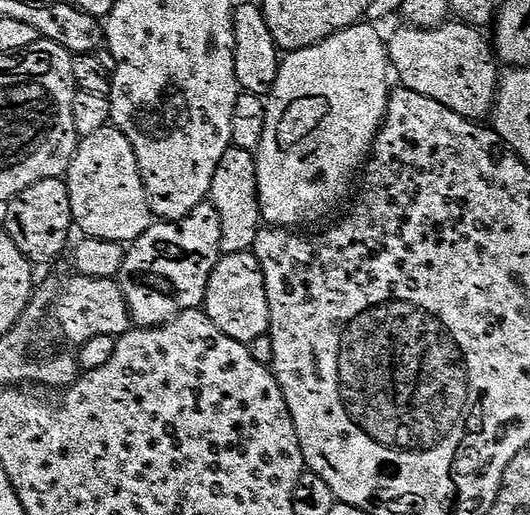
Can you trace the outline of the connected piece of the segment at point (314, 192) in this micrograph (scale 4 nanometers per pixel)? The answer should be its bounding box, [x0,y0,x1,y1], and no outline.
[255,22,389,230]

